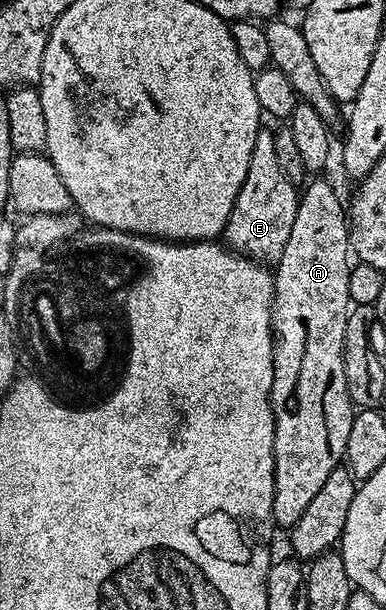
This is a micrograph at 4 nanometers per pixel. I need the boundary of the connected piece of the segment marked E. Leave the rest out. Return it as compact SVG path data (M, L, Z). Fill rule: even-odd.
M259 130L256 145L252 145L252 158L248 161L248 177L244 177L244 185L240 185L236 205L232 205L232 213L226 222L225 242L238 254L253 259L255 263L277 264L278 258L284 253L284 245L288 245L288 237L292 234L299 198L299 188L288 181L288 177L284 177L284 172L280 170L274 131Z

